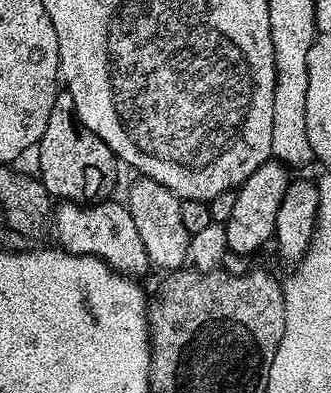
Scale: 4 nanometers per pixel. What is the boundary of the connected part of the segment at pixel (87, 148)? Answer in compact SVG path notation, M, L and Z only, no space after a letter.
M59 89L56 100L52 104L52 112L48 112L48 124L44 124L44 136L38 141L36 155L38 154L38 170L40 180L44 184L47 194L51 199L62 202L76 202L79 204L94 204L102 198L114 186L118 178L120 163L114 153L106 144L97 138L91 130L85 130L78 121L78 115L74 113L74 101L65 90Z

